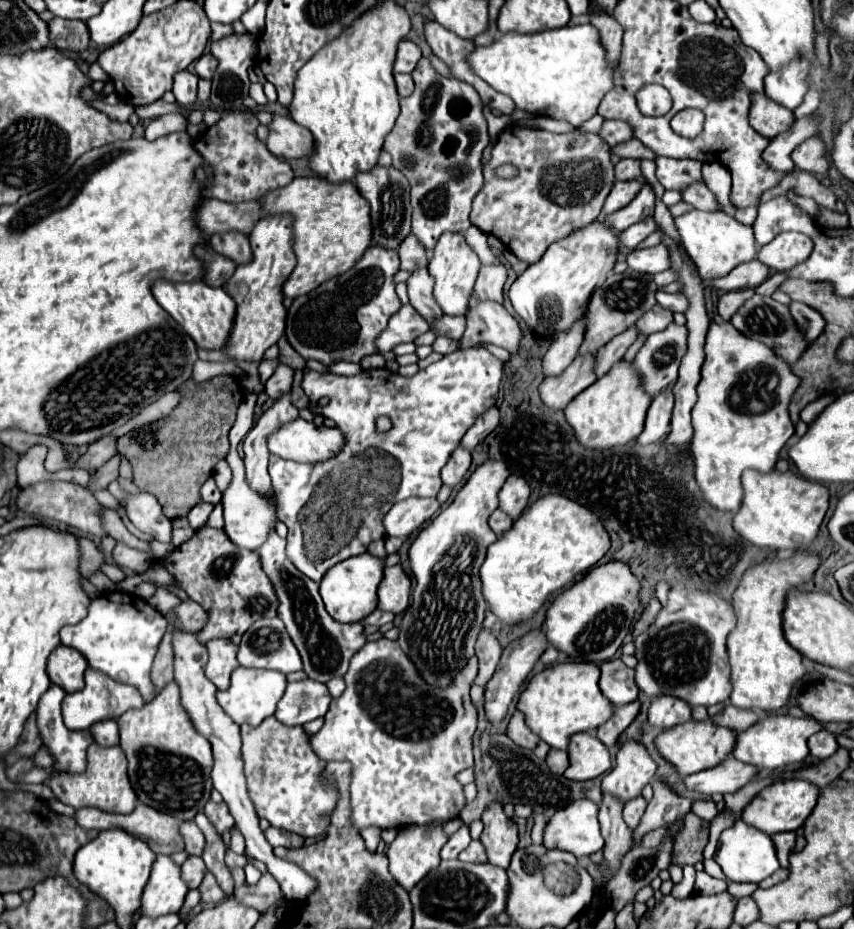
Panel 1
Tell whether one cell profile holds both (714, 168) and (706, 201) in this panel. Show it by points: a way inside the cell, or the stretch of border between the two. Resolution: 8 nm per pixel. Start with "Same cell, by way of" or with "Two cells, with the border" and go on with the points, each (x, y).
Two cells, with the border (704, 183), (711, 190), (711, 193), (715, 194), (715, 197), (717, 197), (719, 205), (722, 205), (723, 210)

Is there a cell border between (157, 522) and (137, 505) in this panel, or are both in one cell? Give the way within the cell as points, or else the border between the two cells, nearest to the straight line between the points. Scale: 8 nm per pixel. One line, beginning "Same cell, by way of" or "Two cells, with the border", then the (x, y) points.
Same cell, by way of (146, 515)

